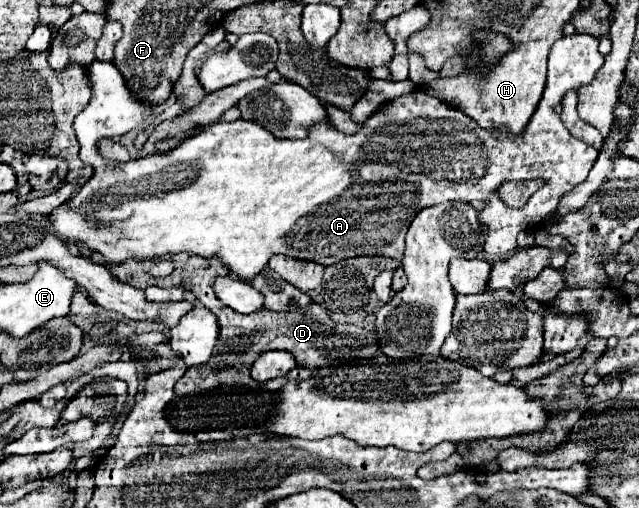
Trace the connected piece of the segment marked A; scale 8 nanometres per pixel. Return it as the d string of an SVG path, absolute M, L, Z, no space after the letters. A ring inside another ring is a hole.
M575 33L573 35L565 35L560 40L556 41L552 52L550 52L550 58L548 58L548 82L546 82L546 90L542 94L542 100L534 112L534 116L530 118L530 124L526 124L526 128L518 134L518 136L510 136L510 132L506 132L506 128L502 128L502 132L486 132L484 128L478 126L476 120L472 120L470 116L466 116L462 110L454 108L454 106L446 106L444 102L440 102L438 98L434 96L428 96L426 92L422 90L414 90L412 94L406 94L406 96L396 96L394 100L388 102L388 106L382 106L378 108L372 116L366 118L366 122L362 124L362 128L356 132L356 134L344 134L340 132L338 128L334 128L330 122L326 124L314 124L310 126L310 132L304 140L280 140L276 138L272 132L268 132L266 128L254 124L254 122L248 122L248 120L234 120L234 122L214 122L210 126L206 126L200 134L196 134L194 138L188 138L184 140L184 144L180 144L178 148L174 148L170 154L154 154L154 156L146 156L146 158L140 158L136 162L124 162L124 164L116 164L116 162L110 162L110 160L104 160L100 158L98 154L98 140L103 138L120 137L132 129L140 126L152 112L154 108L148 108L148 104L144 102L136 102L136 98L130 94L130 90L126 88L126 82L122 80L122 74L118 72L118 68L112 64L112 62L94 62L90 64L88 68L88 80L90 80L90 86L92 86L92 98L88 102L88 106L84 108L82 114L78 114L74 118L74 130L76 130L76 138L80 142L80 160L84 164L88 164L92 168L92 176L90 180L82 186L80 194L68 204L62 204L58 210L52 212L50 216L50 232L52 234L58 234L62 240L80 240L84 242L86 246L90 246L92 250L100 252L108 262L116 264L116 262L122 262L126 258L138 258L138 260L146 260L146 258L160 258L164 254L178 254L178 252L190 252L190 254L198 254L198 256L216 256L218 260L222 260L224 264L230 266L230 270L234 274L238 274L240 278L254 278L262 268L266 268L270 256L274 254L286 254L290 258L298 258L298 260L312 260L312 262L318 262L322 266L330 266L330 264L336 264L344 258L354 258L354 256L390 256L390 258L396 258L396 260L402 260L404 256L404 236L406 236L406 228L410 226L410 222L414 220L414 216L422 210L422 208L428 208L428 206L436 206L440 202L446 202L446 200L460 200L460 202L474 202L474 200L480 200L484 202L484 210L478 212L478 220L482 222L482 226L486 228L486 243L484 246L484 252L488 256L492 257L507 257L515 251L516 248L516 236L518 232L526 230L526 228L534 228L536 224L540 226L548 216L552 216L558 208L558 202L560 198L570 192L576 184L584 182L590 168L594 166L596 158L598 158L598 150L590 144L586 144L584 140L578 140L574 138L562 124L560 116L554 112L554 106L562 102L562 96L568 92L568 90L578 90L580 86L586 86L590 84L590 80L594 78L594 74L598 72L598 68L604 64L604 56L598 52L599 39L589 34L579 34ZM536 178L542 178L544 180L544 186L542 190L538 190L528 202L524 208L510 208L506 206L498 196L498 188L504 184L504 182L510 182L510 180L531 180Z

